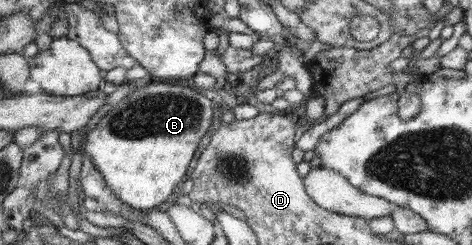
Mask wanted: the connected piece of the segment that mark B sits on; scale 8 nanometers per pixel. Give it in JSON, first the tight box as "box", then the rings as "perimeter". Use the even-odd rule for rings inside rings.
{"box":[86,81,214,210],"perimeter":[[[143,81],[135,92],[128,94],[98,121],[96,127],[87,133],[86,151],[96,170],[103,175],[106,185],[130,207],[150,210],[168,201],[174,189],[182,183],[192,155],[198,149],[200,139],[208,133],[210,121],[214,117],[212,101],[190,89],[190,86],[168,85],[166,81]]]}

